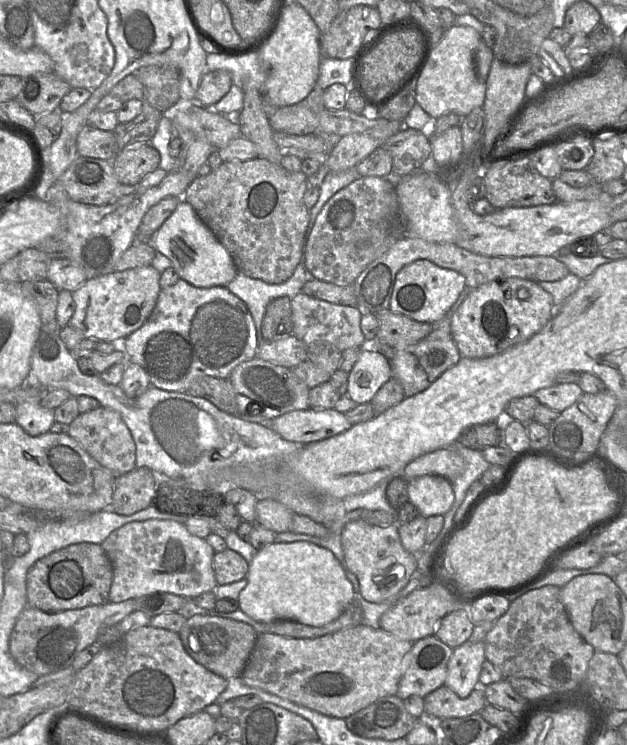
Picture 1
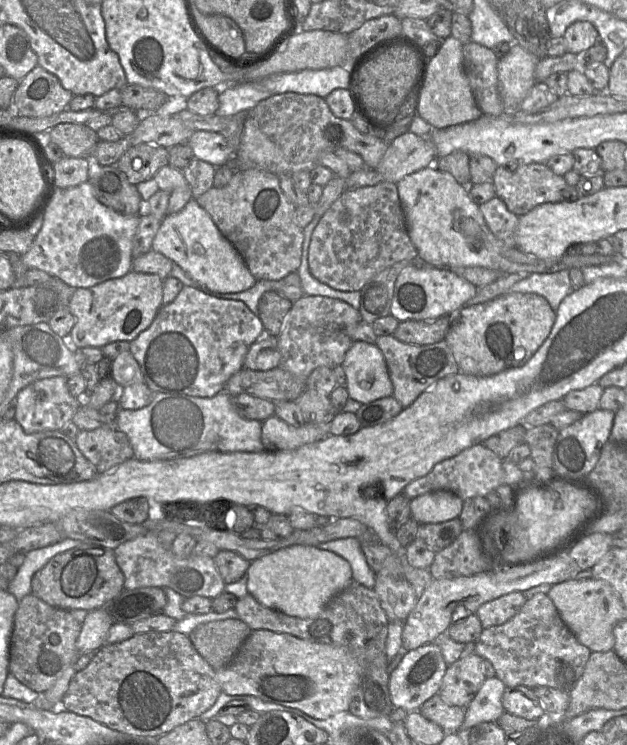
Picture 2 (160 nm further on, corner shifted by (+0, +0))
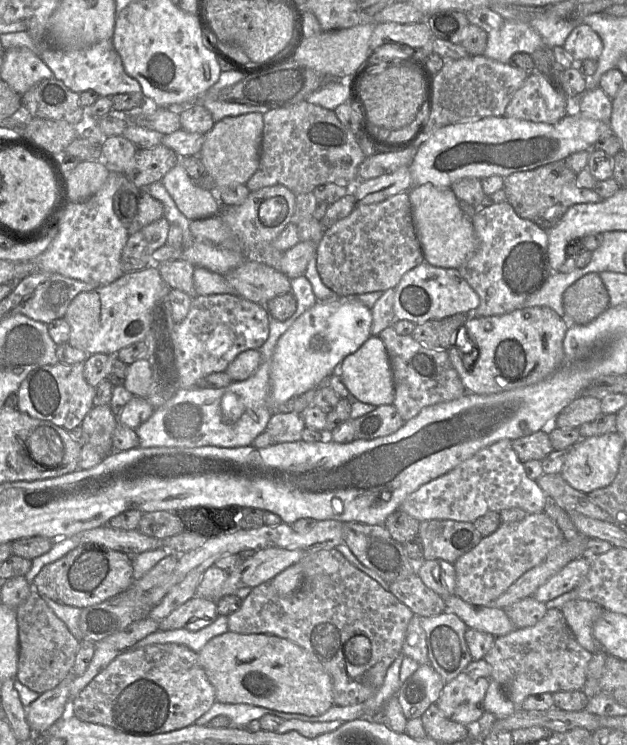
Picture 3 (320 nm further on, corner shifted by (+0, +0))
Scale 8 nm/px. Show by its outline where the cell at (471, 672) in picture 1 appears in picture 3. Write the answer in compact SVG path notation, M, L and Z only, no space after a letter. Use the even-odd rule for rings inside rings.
M463 671L444 685L436 705L448 719L469 726L485 712L483 702L489 683L490 678L472 678Z

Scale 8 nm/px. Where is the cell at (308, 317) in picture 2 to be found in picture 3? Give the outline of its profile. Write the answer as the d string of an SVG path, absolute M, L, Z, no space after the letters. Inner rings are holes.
M304 411L274 412L265 432L272 437L274 443L295 442L302 440L305 427Z

